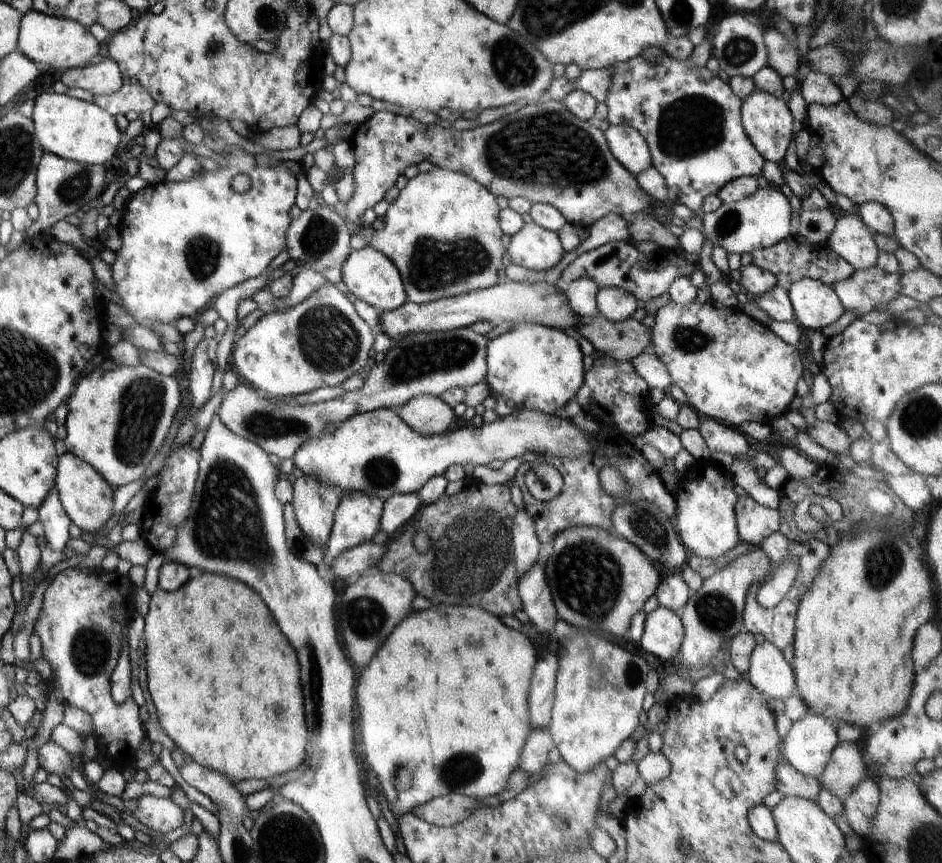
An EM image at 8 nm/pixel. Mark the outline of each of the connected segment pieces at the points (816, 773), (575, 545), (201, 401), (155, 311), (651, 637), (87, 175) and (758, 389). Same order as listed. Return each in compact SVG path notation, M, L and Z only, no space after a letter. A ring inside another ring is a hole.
M811 714L794 721L780 745L782 757L803 776L817 780L838 746L836 728L822 715Z
M574 526L564 530L556 534L552 548L552 554L543 570L558 616L578 628L610 632L614 636L628 636L632 617L644 609L645 602L656 593L660 585L664 573L658 566L640 548L636 548L622 536L610 534L596 526Z
M221 334L212 338L204 337L194 350L192 362L190 362L192 366L189 371L189 394L195 409L202 409L202 406L211 400L214 363L217 360L217 349L221 339Z
M234 146L226 149L223 153L224 159L228 162L225 168L220 168L217 173L207 172L203 170L200 177L192 181L183 181L180 183L172 183L169 181L159 182L157 185L149 184L143 190L134 193L128 204L122 208L123 215L121 223L117 226L119 234L122 238L122 247L115 253L116 260L111 265L112 280L114 281L115 292L118 293L122 300L122 307L134 319L137 325L149 328L156 332L158 326L163 324L175 325L180 318L196 318L200 313L204 312L207 307L211 306L215 296L221 295L227 289L235 287L248 279L260 276L270 263L282 251L286 251L285 235L291 224L289 211L295 206L295 197L297 196L297 178L293 172L284 167L282 162L275 162L266 168L256 167L253 163L254 156L244 151L240 146ZM238 174L246 174L250 177L252 184L250 189L243 194L234 192L232 188L233 179Z
M658 607L647 614L644 634L639 645L664 662L677 660L685 631L676 613Z
M45 153L39 161L36 172L37 196L35 204L39 210L39 217L26 232L27 238L52 232L54 226L60 222L65 222L66 216L70 214L80 215L93 200L99 199L106 190L107 167L80 164L51 153Z
M707 301L705 304L694 302L688 305L680 305L677 303L669 303L657 310L654 315L654 326L650 329L651 347L650 350L660 362L666 366L666 371L671 379L671 385L677 386L688 396L689 405L694 408L702 417L720 421L724 425L738 427L744 422L756 422L759 424L769 425L775 419L784 416L790 410L790 404L795 398L795 387L798 380L803 377L804 368L802 360L799 356L797 348L788 345L784 340L781 340L772 330L764 327L760 322L753 320L747 316L739 307L732 310L730 307L724 307L722 304L715 301Z

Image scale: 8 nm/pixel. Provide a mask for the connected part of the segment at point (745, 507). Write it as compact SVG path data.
M750 496L738 498L734 513L738 537L750 546L757 546L768 536L779 532L780 514L777 510L761 506Z

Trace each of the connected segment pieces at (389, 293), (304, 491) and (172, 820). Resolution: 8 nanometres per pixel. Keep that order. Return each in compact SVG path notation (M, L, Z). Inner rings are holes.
M371 247L352 251L340 266L342 283L359 301L370 304L381 312L393 312L407 303L405 289L396 266L384 254Z
M304 475L293 484L293 513L298 527L312 543L327 549L333 530L333 517L343 491Z
M142 795L137 799L138 810L132 815L152 831L165 835L185 824L184 811L171 798Z

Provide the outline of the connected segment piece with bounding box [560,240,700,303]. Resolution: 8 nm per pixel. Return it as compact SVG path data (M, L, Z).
M612 241L594 250L580 254L563 272L560 283L568 284L577 279L593 280L598 289L615 287L632 294L637 300L645 303L667 293L667 289L678 278L691 277L700 269L700 257L689 254L680 247L666 249L660 247L654 253L641 254L638 248L629 241Z

